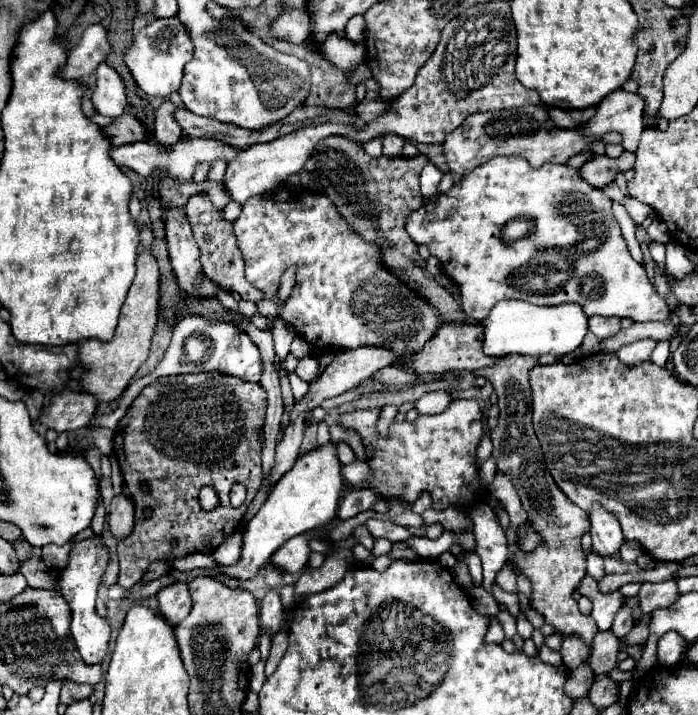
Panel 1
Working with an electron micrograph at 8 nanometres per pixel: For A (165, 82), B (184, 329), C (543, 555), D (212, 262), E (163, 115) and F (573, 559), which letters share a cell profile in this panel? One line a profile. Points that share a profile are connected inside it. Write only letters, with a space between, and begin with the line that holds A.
A
B
C F
D
E

